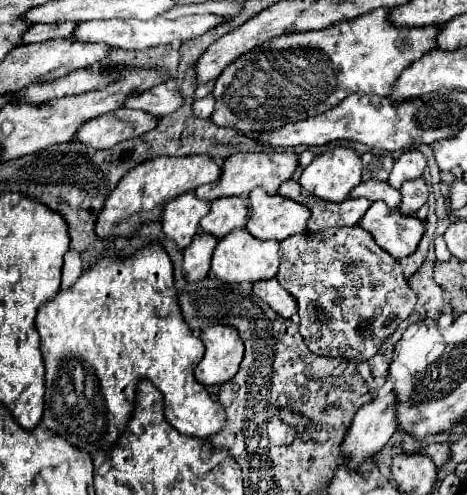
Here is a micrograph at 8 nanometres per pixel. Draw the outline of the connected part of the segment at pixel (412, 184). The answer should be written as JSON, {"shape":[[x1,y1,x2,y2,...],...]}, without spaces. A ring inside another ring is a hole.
{"shape":[[414,179,414,181,406,181,400,187,402,193,402,203,400,203,400,213,402,215,416,215,416,211,426,205,428,199,428,187,424,183,424,179]]}

